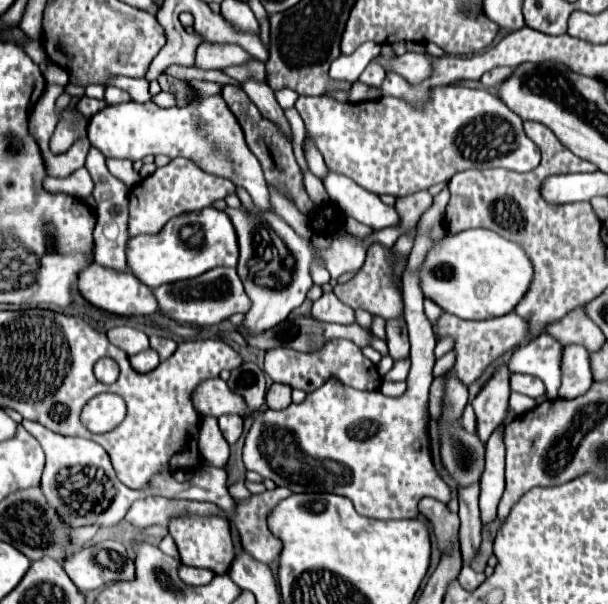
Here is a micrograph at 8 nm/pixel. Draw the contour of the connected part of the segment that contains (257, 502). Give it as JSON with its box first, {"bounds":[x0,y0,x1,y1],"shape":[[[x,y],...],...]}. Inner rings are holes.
{"bounds":[224,486,290,564],"shape":[[[278,486],[246,500],[236,500],[236,512],[232,516],[224,516],[230,522],[234,520],[234,526],[242,538],[243,549],[252,554],[258,562],[270,564],[280,556],[282,542],[274,538],[268,530],[266,516],[282,498],[288,498],[290,494],[290,488]]]}

